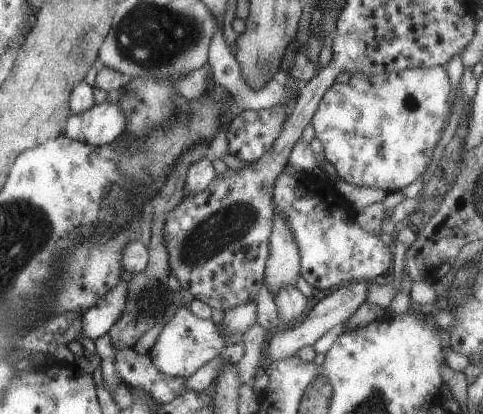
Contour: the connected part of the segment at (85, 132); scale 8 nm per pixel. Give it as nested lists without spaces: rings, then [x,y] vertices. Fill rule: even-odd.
[[[117,102],[95,104],[82,114],[70,114],[63,124],[62,135],[67,140],[99,148],[115,141],[125,130],[125,116]]]

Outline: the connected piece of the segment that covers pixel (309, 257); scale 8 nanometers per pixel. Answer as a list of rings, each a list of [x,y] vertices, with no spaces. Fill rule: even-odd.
[[[287,165],[283,168],[274,182],[272,202],[277,210],[285,214],[287,226],[291,228],[295,245],[299,254],[300,276],[309,284],[311,289],[329,290],[333,286],[340,286],[342,282],[366,282],[373,278],[384,280],[384,274],[392,265],[392,246],[387,246],[378,236],[365,232],[357,224],[353,224],[354,209],[340,199],[333,190],[333,181],[319,173],[291,172]]]

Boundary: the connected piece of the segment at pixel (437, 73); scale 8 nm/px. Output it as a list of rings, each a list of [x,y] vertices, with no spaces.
[[[438,65],[429,69],[404,69],[399,72],[388,74],[362,74],[354,73],[345,84],[337,84],[333,82],[325,94],[319,100],[317,109],[311,116],[311,126],[314,132],[314,138],[317,139],[323,148],[324,160],[333,166],[337,173],[336,179],[346,182],[347,184],[354,185],[352,188],[377,188],[385,191],[386,194],[390,194],[395,191],[399,191],[406,188],[414,180],[416,180],[430,163],[432,158],[432,152],[440,138],[441,130],[443,130],[444,122],[447,122],[447,116],[449,116],[450,107],[447,104],[448,96],[450,92],[449,80],[447,78],[446,71],[443,66]]]

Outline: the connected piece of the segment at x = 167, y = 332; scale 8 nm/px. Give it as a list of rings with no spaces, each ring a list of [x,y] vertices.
[[[182,307],[165,322],[147,356],[158,372],[185,379],[199,370],[203,364],[211,362],[225,344],[225,340],[217,331],[217,326],[209,318],[199,319],[187,307]]]

